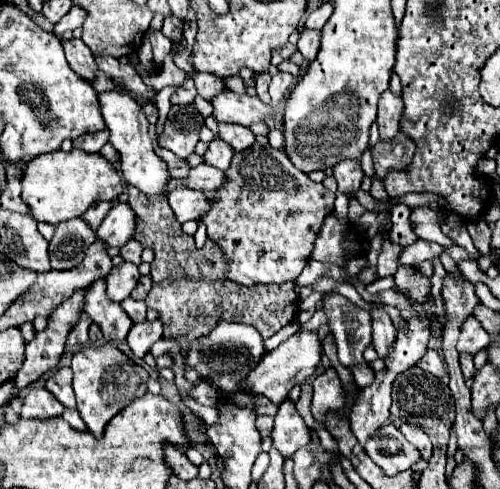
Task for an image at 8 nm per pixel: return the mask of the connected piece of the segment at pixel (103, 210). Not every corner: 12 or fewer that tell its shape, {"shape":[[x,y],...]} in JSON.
{"shape":[[114,201],[90,205],[82,219],[96,231]]}

